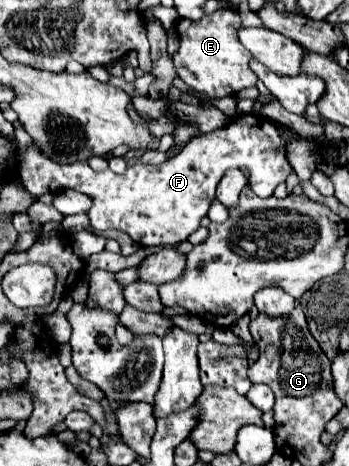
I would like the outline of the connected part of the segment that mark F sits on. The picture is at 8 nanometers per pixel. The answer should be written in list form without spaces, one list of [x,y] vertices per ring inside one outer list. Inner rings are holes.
[[[236,115],[220,129],[194,137],[176,157],[162,165],[130,163],[126,175],[116,175],[110,169],[96,173],[86,161],[74,165],[54,163],[38,153],[32,145],[26,161],[20,165],[20,177],[24,187],[34,195],[56,193],[60,187],[76,189],[94,199],[88,213],[92,227],[110,227],[128,233],[138,245],[164,245],[186,241],[200,221],[208,215],[212,201],[216,199],[216,187],[224,173],[234,167],[250,169],[250,185],[258,197],[270,197],[278,183],[294,171],[288,157],[288,139],[296,135],[290,127],[278,127],[276,123],[256,115]]]

